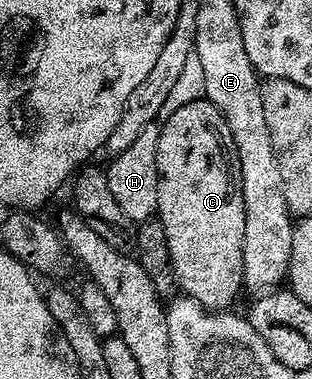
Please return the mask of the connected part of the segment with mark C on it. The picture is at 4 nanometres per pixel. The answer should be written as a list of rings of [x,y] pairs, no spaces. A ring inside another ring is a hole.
[[[201,100],[194,104],[186,104],[174,112],[174,116],[163,119],[160,135],[158,136],[158,208],[156,209],[158,220],[164,225],[166,232],[166,244],[170,244],[170,260],[176,273],[176,281],[179,289],[187,297],[193,298],[198,304],[202,304],[205,310],[213,312],[224,312],[244,286],[244,261],[242,252],[244,251],[244,233],[246,232],[246,212],[244,211],[244,201],[242,200],[242,180],[240,179],[240,165],[238,164],[238,152],[234,144],[234,136],[230,136],[230,128],[226,128],[226,120],[218,108],[207,100]]]

